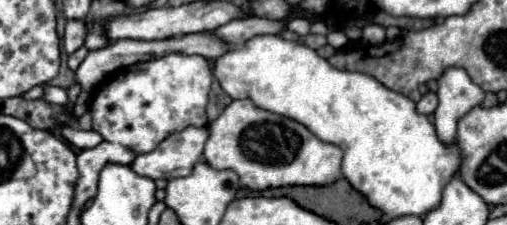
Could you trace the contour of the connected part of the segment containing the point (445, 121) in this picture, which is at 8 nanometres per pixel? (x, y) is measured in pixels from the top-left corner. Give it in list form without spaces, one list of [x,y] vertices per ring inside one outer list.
[[[449,68],[439,78],[439,106],[435,110],[435,130],[443,144],[455,142],[459,120],[485,98],[483,90],[471,82],[463,68]]]

